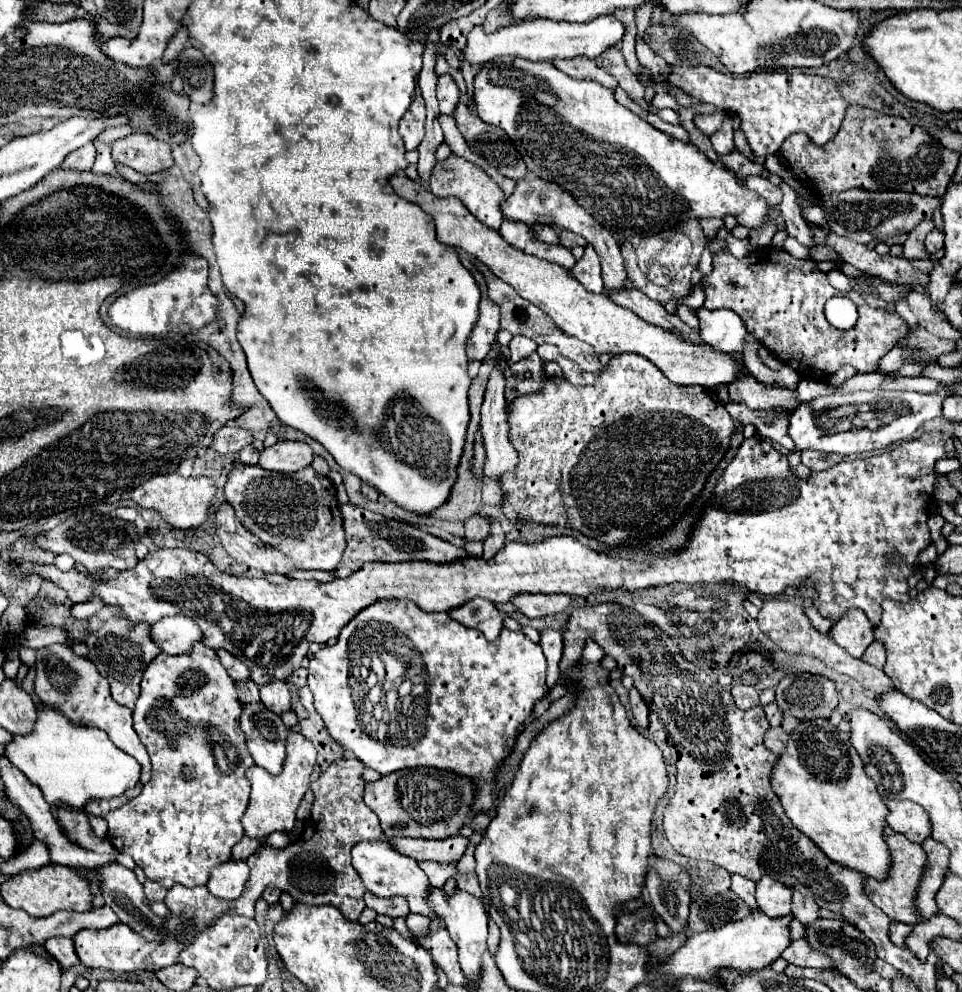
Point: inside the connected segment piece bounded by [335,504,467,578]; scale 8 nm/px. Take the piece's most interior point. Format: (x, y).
(371, 537)

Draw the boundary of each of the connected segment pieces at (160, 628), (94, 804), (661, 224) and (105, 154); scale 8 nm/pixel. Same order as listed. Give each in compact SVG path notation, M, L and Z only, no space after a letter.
M177 614L153 624L153 640L167 654L187 654L203 638L195 620Z
M125 792L125 796L119 796L119 798L113 798L113 800L89 800L89 804L85 804L83 812L89 814L89 816L105 816L107 812L121 807L123 802L129 800L128 798L131 798L131 794Z
M503 56L485 62L473 78L473 86L479 118L509 134L519 146L517 150L523 156L529 174L569 190L577 204L613 234L621 234L629 240L633 236L655 234L655 230L675 226L685 218L725 218L729 214L749 230L763 228L763 224L771 220L771 206L765 198L747 188L731 170L713 164L697 146L675 140L653 128L649 122L623 108L615 100L613 90L593 80L569 78L551 62L529 62Z
M93 142L95 148L97 148L97 156L95 156L95 164L91 168L93 174L105 174L105 176L117 176L117 178L123 178L115 164L113 164L113 158L111 158L111 146L105 144L105 142Z

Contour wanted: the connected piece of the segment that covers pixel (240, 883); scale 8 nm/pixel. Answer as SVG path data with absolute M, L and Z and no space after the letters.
M225 862L217 866L211 872L211 878L207 882L207 890L215 898L223 900L237 900L241 896L241 890L245 890L245 884L249 880L249 866L245 862Z

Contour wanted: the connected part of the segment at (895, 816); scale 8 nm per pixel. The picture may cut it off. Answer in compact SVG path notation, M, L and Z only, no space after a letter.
M887 800L889 816L887 824L895 830L905 834L911 842L921 844L931 834L929 816L923 812L919 804L907 800Z

